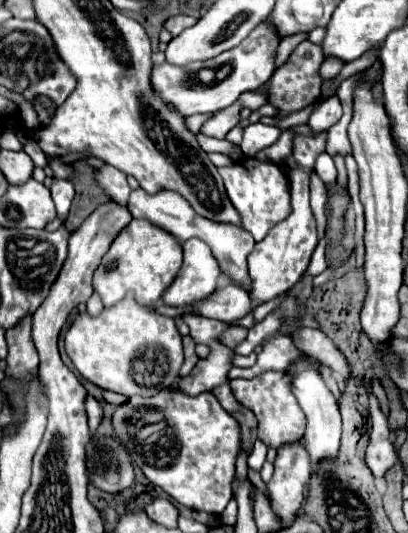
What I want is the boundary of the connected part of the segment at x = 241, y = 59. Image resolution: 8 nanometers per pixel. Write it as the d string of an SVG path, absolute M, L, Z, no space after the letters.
M262 22L240 42L240 46L204 62L192 62L186 66L172 66L170 62L156 64L152 68L152 88L172 106L172 110L180 110L184 118L192 114L210 114L220 108L230 106L232 102L238 100L242 92L256 90L262 84L268 82L268 76L274 72L274 58L276 58L276 48L278 48L278 38L272 26L268 22Z

